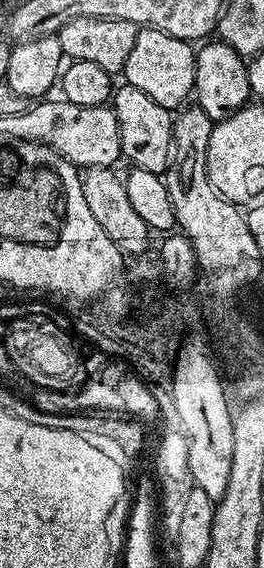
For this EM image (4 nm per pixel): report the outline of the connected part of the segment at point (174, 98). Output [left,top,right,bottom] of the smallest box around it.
[124,27,197,110]

